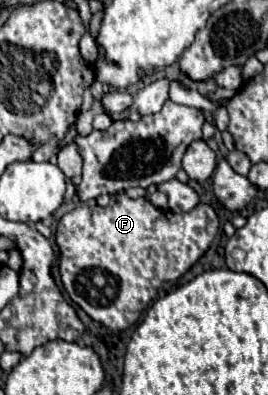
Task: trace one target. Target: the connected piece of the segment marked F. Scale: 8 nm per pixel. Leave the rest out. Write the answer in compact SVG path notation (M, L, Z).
M119 192L119 194L113 194L111 196L111 202L109 206L101 208L101 206L77 206L75 210L67 212L61 220L59 220L59 226L57 226L57 232L55 232L55 240L57 240L57 246L61 250L61 256L59 256L59 272L61 272L61 280L63 280L63 286L69 294L69 298L79 304L93 320L105 324L107 328L113 328L113 330L125 330L129 328L131 324L135 324L139 321L139 316L143 310L147 310L153 302L153 298L157 296L157 290L161 288L163 282L171 282L171 280L179 280L209 248L209 244L213 242L215 234L217 234L217 228L219 228L219 218L215 214L215 210L211 206L205 206L205 204L199 204L197 208L193 208L191 212L185 212L185 214L173 214L171 210L159 210L155 208L147 198L127 198L125 192Z

